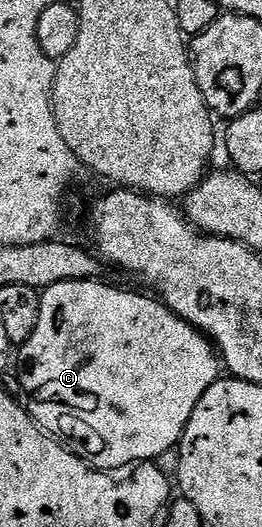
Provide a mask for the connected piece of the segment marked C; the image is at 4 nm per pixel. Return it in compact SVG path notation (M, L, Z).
M93 279L64 281L60 285L45 288L41 292L40 321L32 337L28 337L28 341L17 352L16 359L17 362L18 359L22 362L22 391L27 399L25 402L28 404L30 416L38 422L38 426L65 441L70 450L86 460L91 468L118 473L133 467L135 463L161 460L161 455L166 455L169 451L171 454L177 448L192 417L192 409L196 409L200 397L204 397L206 390L220 378L220 356L211 340L201 331L197 331L191 323L184 321L175 311L170 310L165 303L149 294L146 296L138 291L125 291L122 287L113 287L110 283L102 282Z

